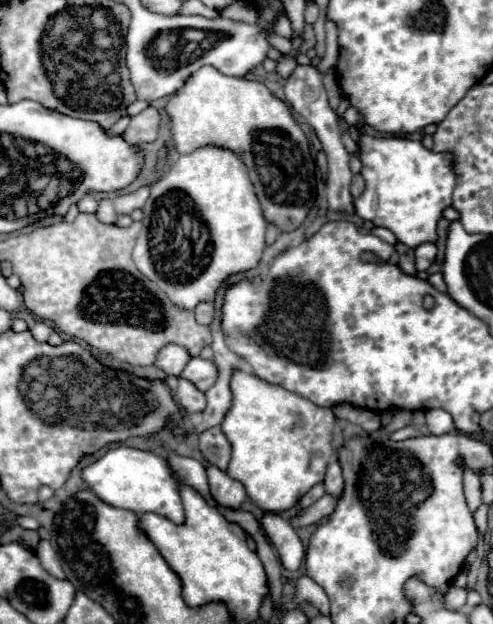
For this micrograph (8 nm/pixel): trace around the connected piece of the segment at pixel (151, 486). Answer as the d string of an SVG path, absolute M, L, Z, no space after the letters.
M114 447L104 457L100 457L94 465L88 465L82 471L84 481L104 503L120 509L134 511L136 515L156 513L172 519L172 523L184 523L184 507L180 499L180 485L174 479L172 471L168 471L168 463L164 457L154 455L150 451L140 451L132 447Z

